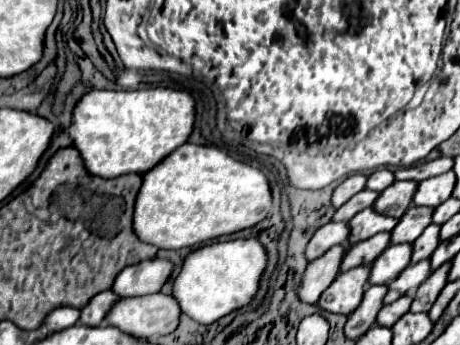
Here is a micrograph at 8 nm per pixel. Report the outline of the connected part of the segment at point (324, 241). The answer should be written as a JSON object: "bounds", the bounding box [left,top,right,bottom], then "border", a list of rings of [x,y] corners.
{"bounds":[307,223,349,261],"border":[[[327,223],[317,229],[313,239],[307,245],[307,259],[313,261],[329,251],[333,245],[347,243],[349,239],[349,223]]]}

